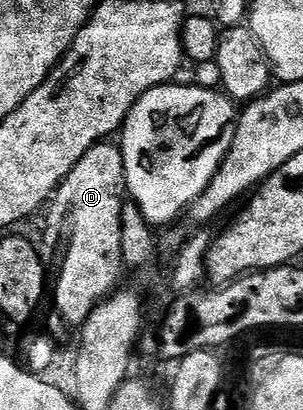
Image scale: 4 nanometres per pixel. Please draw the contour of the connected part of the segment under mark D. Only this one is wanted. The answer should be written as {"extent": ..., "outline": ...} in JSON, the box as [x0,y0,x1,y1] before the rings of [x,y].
{"extent":[45,142,127,326],"outline":[[[113,142],[96,144],[75,162],[48,209],[49,233],[45,240],[54,243],[49,260],[57,267],[57,277],[51,280],[51,300],[57,303],[58,314],[76,326],[85,325],[94,308],[118,287],[117,279],[123,273],[121,206],[127,196],[125,167],[120,147],[109,143]]]}

